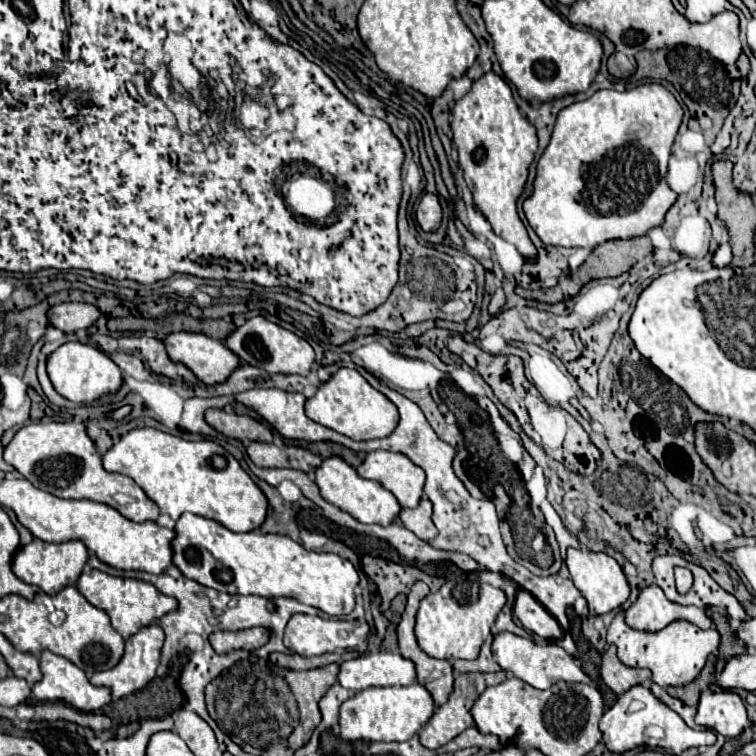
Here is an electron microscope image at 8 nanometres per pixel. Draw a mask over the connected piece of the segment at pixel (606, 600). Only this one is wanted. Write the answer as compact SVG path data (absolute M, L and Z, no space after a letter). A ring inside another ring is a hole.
M569 548L567 550L567 568L571 572L571 580L575 584L575 588L583 594L583 598L589 604L589 614L591 616L601 616L607 614L615 608L619 608L621 604L625 604L625 600L629 598L629 584L627 578L621 570L621 566L607 554L603 552L591 552L591 550L575 550Z

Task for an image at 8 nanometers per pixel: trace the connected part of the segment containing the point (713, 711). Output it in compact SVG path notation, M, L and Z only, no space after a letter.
M705 690L701 694L695 722L723 734L725 738L735 738L747 728L751 722L747 718L747 710L743 700L733 690L711 692Z

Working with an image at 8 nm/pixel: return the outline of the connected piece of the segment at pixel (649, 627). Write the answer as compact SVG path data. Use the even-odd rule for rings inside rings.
M655 584L647 586L633 606L625 612L625 622L633 630L643 632L659 632L665 626L669 626L675 620L691 622L703 630L711 626L711 620L705 616L705 612L697 606L681 606L675 602L669 602L663 594L663 590Z

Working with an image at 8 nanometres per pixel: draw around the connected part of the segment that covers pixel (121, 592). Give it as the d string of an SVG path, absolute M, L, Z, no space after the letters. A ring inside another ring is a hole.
M85 570L77 580L77 590L99 610L107 612L111 618L113 628L127 640L135 632L139 632L143 626L149 626L157 622L163 614L177 608L177 600L171 596L161 594L153 584L141 582L135 578L117 578L109 576L101 570Z

